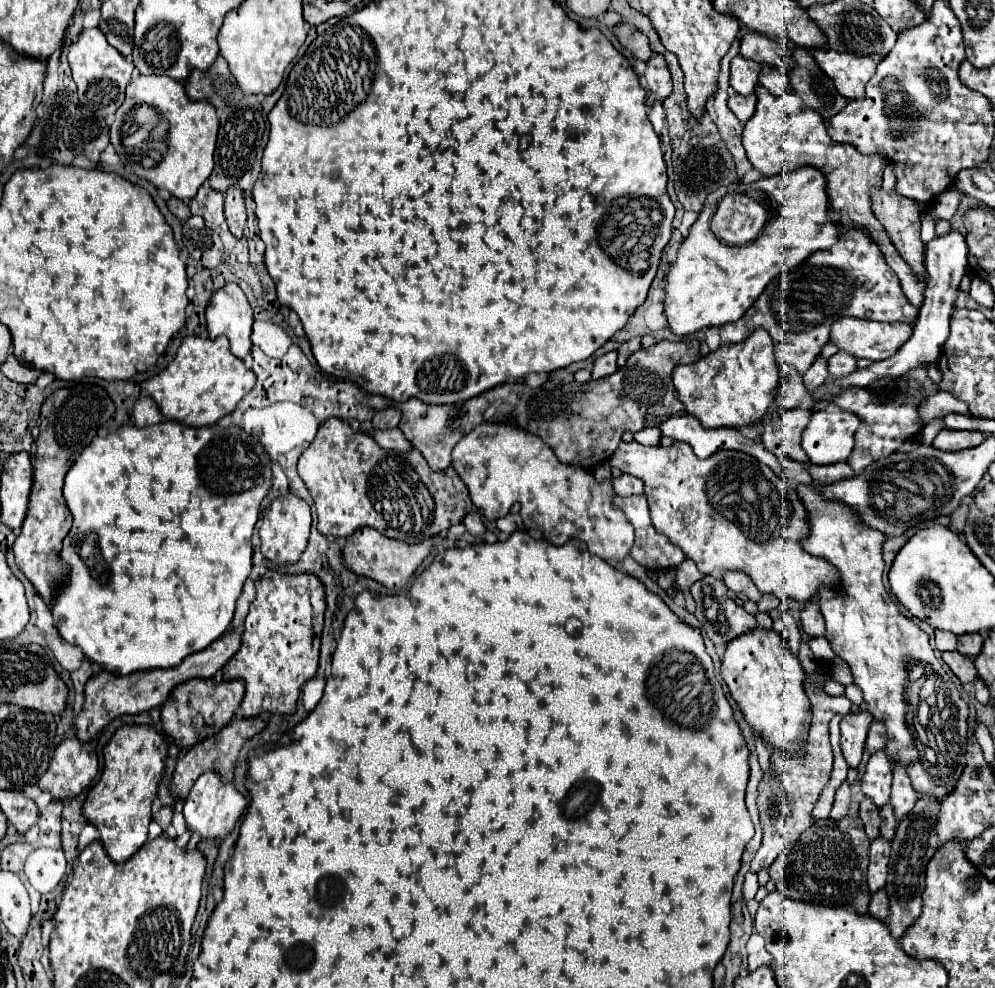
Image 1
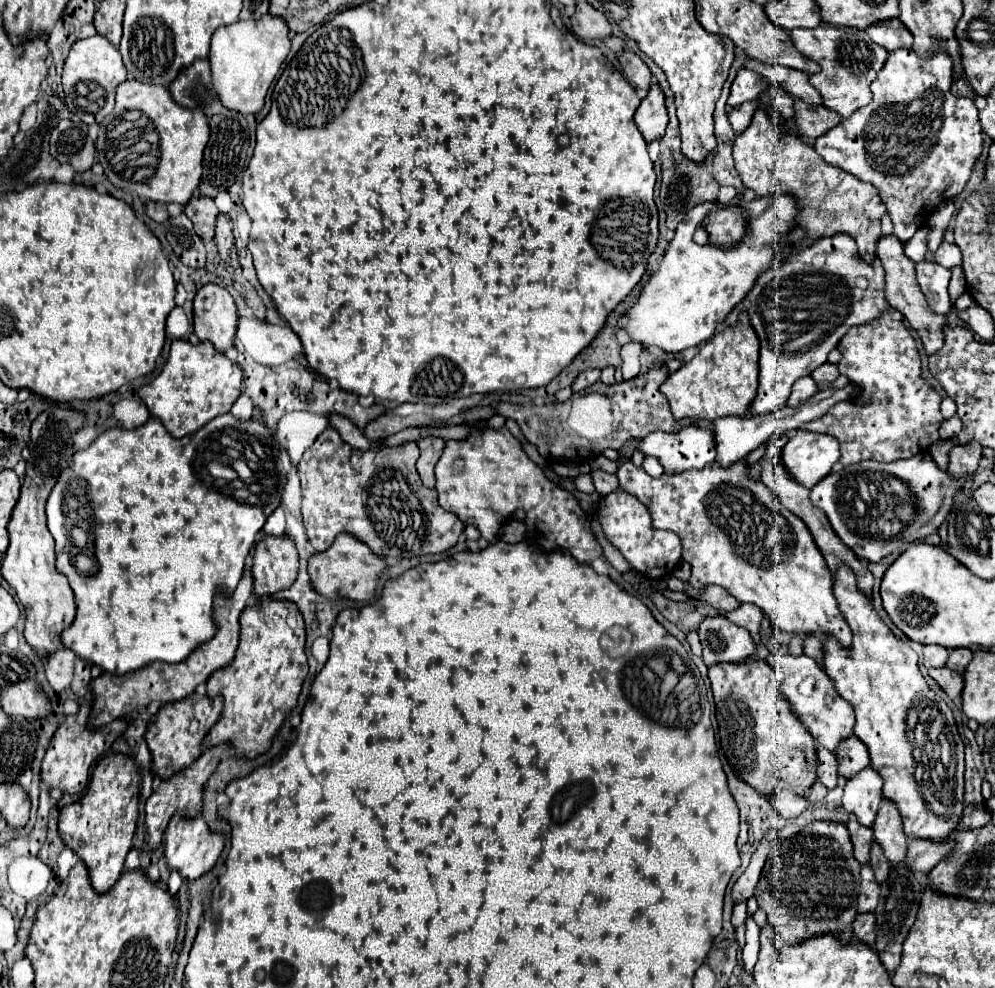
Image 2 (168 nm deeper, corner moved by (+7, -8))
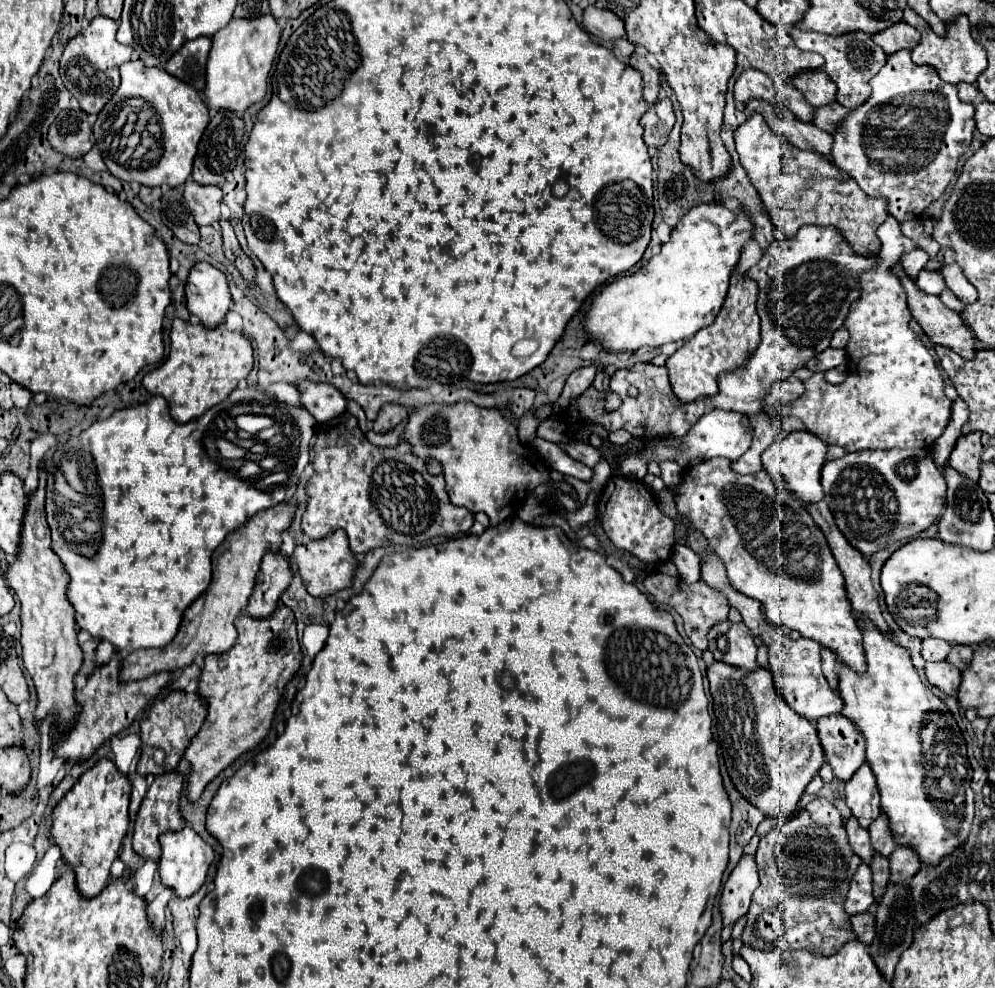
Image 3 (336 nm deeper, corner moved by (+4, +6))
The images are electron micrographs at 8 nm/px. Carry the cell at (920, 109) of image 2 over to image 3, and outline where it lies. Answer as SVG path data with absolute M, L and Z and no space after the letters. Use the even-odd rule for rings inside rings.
M902 49L902 53L892 53L880 73L870 79L870 85L870 99L852 109L836 127L836 133L832 133L834 145L830 157L838 169L846 171L864 189L864 193L870 197L886 197L888 211L896 221L912 221L918 219L932 201L942 197L956 175L958 163L968 151L976 131L976 109L972 103L960 101L958 87L940 81L940 75L932 65L916 65L906 49Z

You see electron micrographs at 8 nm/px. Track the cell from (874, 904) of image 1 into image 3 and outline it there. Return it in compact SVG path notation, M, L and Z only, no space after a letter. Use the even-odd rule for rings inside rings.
M860 913L860 915L856 915L856 917L850 917L850 923L852 923L852 929L854 929L856 937L858 937L862 943L870 945L872 939L874 939L874 915L870 915L870 913Z

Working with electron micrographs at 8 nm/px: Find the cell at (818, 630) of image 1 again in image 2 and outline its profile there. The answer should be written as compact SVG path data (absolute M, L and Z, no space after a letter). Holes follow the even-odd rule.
M813 635L813 639L805 639L803 637L803 641L805 641L805 653L811 659L815 659L817 665L821 665L823 663L823 641L817 635Z

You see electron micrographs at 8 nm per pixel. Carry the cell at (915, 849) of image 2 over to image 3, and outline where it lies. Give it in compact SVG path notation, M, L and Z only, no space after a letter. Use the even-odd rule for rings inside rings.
M898 845L894 853L890 855L890 881L892 883L904 883L908 881L918 869L920 869L920 857L912 853L912 849L904 849L904 845Z

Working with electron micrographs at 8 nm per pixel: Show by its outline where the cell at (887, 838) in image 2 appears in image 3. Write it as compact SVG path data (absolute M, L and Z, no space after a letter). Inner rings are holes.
M884 813L876 821L872 821L868 831L870 831L872 847L878 853L882 853L884 857L888 857L896 849L896 837L892 837L892 833L888 833L888 821L884 821Z

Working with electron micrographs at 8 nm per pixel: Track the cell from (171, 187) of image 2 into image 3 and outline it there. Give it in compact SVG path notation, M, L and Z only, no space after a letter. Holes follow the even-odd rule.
M128 61L120 67L120 89L116 91L114 99L128 99L128 97L142 97L148 103L152 103L152 107L156 109L158 117L160 117L160 125L162 125L162 147L164 153L160 157L160 161L156 165L152 165L146 171L134 171L132 167L126 165L112 165L114 175L126 181L138 181L140 185L148 185L148 187L158 187L162 183L170 185L170 187L178 187L182 185L190 173L192 173L192 163L196 157L196 149L200 143L200 137L208 125L208 109L204 105L204 101L200 99L198 91L192 89L190 85L184 85L184 81L168 75L164 69L158 67L144 67L140 61Z

